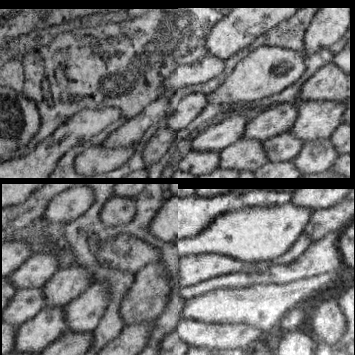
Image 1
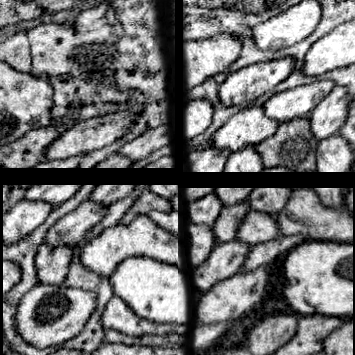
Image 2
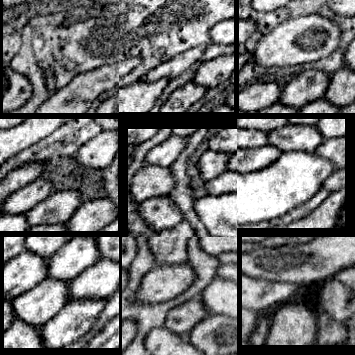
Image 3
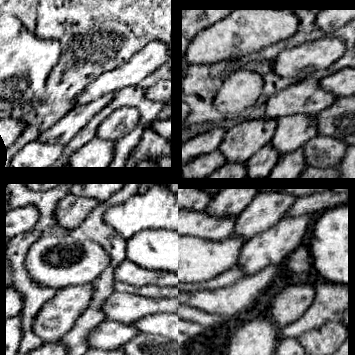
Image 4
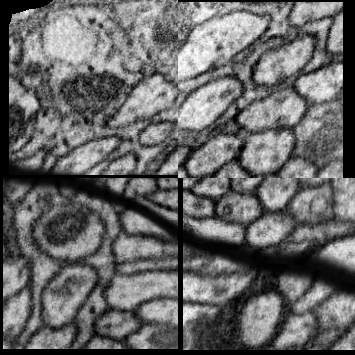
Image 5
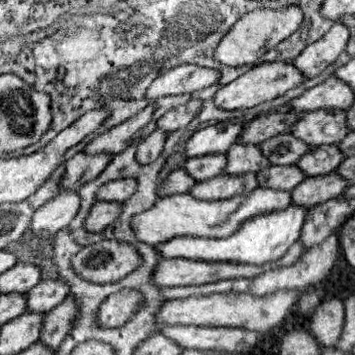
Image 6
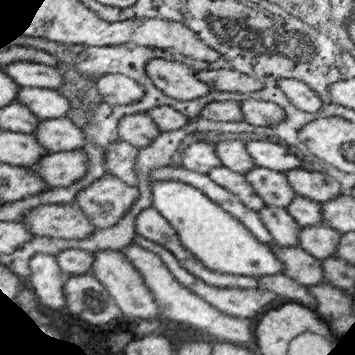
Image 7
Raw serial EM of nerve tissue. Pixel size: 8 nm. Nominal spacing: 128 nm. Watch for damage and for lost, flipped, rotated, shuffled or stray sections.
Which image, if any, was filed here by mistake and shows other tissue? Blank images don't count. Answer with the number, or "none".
none

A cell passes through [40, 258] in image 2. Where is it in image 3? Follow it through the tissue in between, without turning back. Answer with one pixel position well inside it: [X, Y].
[149, 182]

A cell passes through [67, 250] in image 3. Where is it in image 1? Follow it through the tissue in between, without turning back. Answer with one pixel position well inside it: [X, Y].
[33, 337]

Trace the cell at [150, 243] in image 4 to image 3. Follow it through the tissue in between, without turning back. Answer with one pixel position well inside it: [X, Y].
[262, 197]

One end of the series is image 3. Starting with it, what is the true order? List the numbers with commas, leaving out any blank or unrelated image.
3, 7, 1, 6, 5, 4, 2

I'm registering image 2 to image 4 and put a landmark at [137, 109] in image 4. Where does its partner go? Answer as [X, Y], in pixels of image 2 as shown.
[143, 151]

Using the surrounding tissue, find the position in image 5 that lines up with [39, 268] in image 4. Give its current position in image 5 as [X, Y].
[25, 254]

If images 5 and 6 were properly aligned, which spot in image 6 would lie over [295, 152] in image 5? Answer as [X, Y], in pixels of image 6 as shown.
[336, 136]

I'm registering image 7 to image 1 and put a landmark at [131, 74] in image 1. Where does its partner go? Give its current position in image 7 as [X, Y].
[233, 39]

